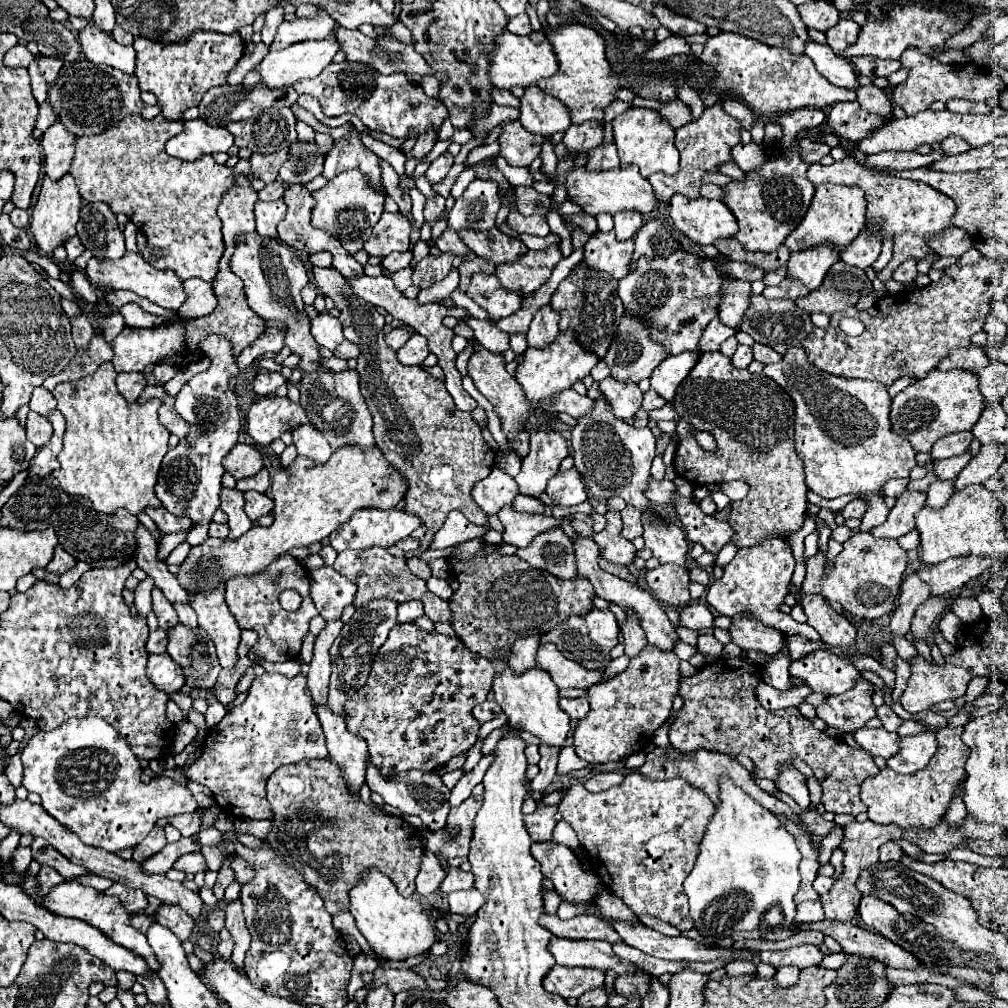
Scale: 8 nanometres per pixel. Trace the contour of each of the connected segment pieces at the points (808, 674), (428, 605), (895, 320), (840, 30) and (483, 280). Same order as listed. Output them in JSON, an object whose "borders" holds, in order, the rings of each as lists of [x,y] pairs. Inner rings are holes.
{"borders":[[[[817,650],[801,660],[791,662],[789,674],[803,680],[803,684],[807,684],[813,692],[821,692],[825,696],[845,692],[861,678],[853,664],[829,650]]],[[[365,548],[365,550],[345,550],[337,556],[333,568],[349,578],[351,582],[355,582],[359,586],[357,598],[355,598],[355,606],[363,606],[373,598],[393,598],[395,602],[407,602],[407,600],[421,600],[425,606],[425,614],[433,620],[433,622],[449,622],[451,620],[451,610],[449,610],[449,602],[441,600],[439,596],[431,594],[425,586],[423,580],[419,580],[417,576],[413,576],[405,564],[403,558],[395,558],[391,556],[385,548]]],[[[985,256],[971,266],[953,264],[945,268],[939,282],[925,288],[887,294],[863,312],[855,306],[835,312],[827,328],[815,328],[815,332],[803,340],[803,348],[811,364],[833,376],[877,380],[885,386],[891,386],[901,376],[925,378],[951,348],[969,346],[971,336],[983,328],[991,310],[993,290],[1001,278],[999,272],[1001,268]],[[847,316],[855,316],[865,324],[863,334],[847,336],[839,328],[839,322]]],[[[841,18],[833,28],[829,28],[825,32],[825,36],[827,36],[827,44],[837,54],[855,44],[855,40],[859,36],[859,26],[851,18]]],[[[485,272],[473,274],[473,280],[465,294],[481,308],[485,308],[495,322],[515,314],[519,310],[519,304],[523,304],[523,296],[519,296],[519,292],[507,292],[507,288],[499,284],[497,276]]]]}

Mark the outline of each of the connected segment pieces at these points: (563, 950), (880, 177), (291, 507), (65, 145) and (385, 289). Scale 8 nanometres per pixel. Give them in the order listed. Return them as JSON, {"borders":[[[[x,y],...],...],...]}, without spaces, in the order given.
{"borders":[[[[551,938],[549,952],[555,956],[561,966],[581,966],[581,968],[613,968],[617,976],[635,970],[633,962],[619,962],[613,954],[611,944],[597,940],[567,940],[567,938]]],[[[847,156],[841,162],[833,162],[831,166],[821,166],[821,164],[811,164],[807,172],[809,180],[819,186],[819,184],[845,184],[845,186],[859,186],[865,190],[867,198],[867,220],[883,220],[883,236],[895,236],[895,246],[893,246],[893,258],[891,262],[877,274],[881,282],[891,280],[893,270],[909,260],[921,260],[927,256],[933,256],[933,250],[927,246],[927,238],[939,234],[947,226],[951,226],[951,216],[955,214],[955,202],[947,198],[945,194],[937,192],[935,188],[927,188],[923,182],[913,182],[913,180],[901,180],[883,172],[871,172],[859,164],[851,156]]],[[[343,446],[333,452],[325,464],[315,464],[297,456],[295,462],[279,470],[271,480],[271,496],[275,500],[275,520],[271,526],[253,526],[239,540],[207,538],[203,544],[191,548],[187,560],[179,568],[179,582],[185,590],[209,590],[217,582],[229,580],[239,574],[263,572],[273,560],[285,554],[289,548],[307,548],[313,542],[321,542],[335,528],[351,518],[361,508],[395,508],[405,496],[407,482],[387,462],[381,448],[369,448],[363,452],[359,446]]],[[[55,122],[51,128],[45,130],[41,138],[41,150],[45,156],[43,170],[51,180],[59,180],[69,172],[77,138],[79,136],[71,134],[61,122]]],[[[361,274],[361,276],[355,276],[355,280],[347,280],[347,284],[353,288],[353,294],[357,294],[359,298],[363,298],[365,302],[369,302],[369,304],[373,304],[373,306],[385,308],[393,318],[401,320],[405,326],[411,326],[417,334],[425,336],[425,338],[427,338],[429,352],[437,356],[437,364],[439,364],[439,366],[443,368],[443,372],[445,372],[445,386],[447,386],[447,392],[449,392],[451,398],[453,398],[455,406],[457,406],[459,410],[463,410],[463,412],[471,412],[471,410],[477,408],[477,402],[461,388],[461,374],[459,374],[457,368],[455,368],[455,358],[457,358],[457,354],[455,354],[453,348],[451,348],[451,338],[453,338],[455,334],[453,334],[451,328],[445,328],[443,322],[441,322],[445,316],[453,316],[457,320],[466,322],[468,317],[472,317],[468,311],[457,306],[455,308],[445,308],[445,306],[441,306],[441,304],[419,304],[417,300],[409,300],[409,298],[405,298],[405,296],[393,286],[393,280],[387,278],[387,276],[371,278],[371,276]]]]}

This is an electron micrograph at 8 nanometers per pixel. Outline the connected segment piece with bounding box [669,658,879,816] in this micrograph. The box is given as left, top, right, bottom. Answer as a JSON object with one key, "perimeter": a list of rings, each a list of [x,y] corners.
{"perimeter":[[[717,658],[703,666],[699,674],[681,678],[679,694],[683,696],[683,708],[675,718],[675,724],[669,730],[669,740],[671,746],[681,750],[681,752],[695,752],[699,748],[721,752],[721,754],[745,754],[755,762],[755,776],[759,778],[769,778],[777,776],[779,764],[791,762],[793,756],[799,756],[807,766],[813,770],[813,776],[823,788],[823,806],[827,812],[833,814],[851,814],[857,816],[859,812],[865,812],[865,804],[859,798],[859,788],[867,776],[873,776],[879,772],[879,768],[873,762],[873,756],[863,750],[863,748],[851,748],[847,742],[839,738],[831,738],[821,730],[815,730],[807,718],[803,718],[795,708],[785,708],[785,710],[765,710],[757,698],[755,698],[755,688],[761,682],[761,666],[745,662],[745,658]]]}

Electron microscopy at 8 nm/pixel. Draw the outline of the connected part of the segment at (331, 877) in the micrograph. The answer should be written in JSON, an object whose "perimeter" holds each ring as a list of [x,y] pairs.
{"perimeter":[[[301,760],[275,770],[267,782],[267,800],[273,808],[273,830],[267,836],[269,844],[285,864],[291,864],[311,886],[319,890],[319,896],[323,898],[329,914],[347,910],[349,890],[371,866],[377,866],[383,874],[387,874],[401,896],[413,896],[415,878],[419,874],[419,864],[425,852],[421,830],[413,828],[403,818],[373,812],[359,798],[359,794],[351,796],[351,792],[347,792],[347,784],[343,784],[343,772],[339,772],[331,760]]]}

